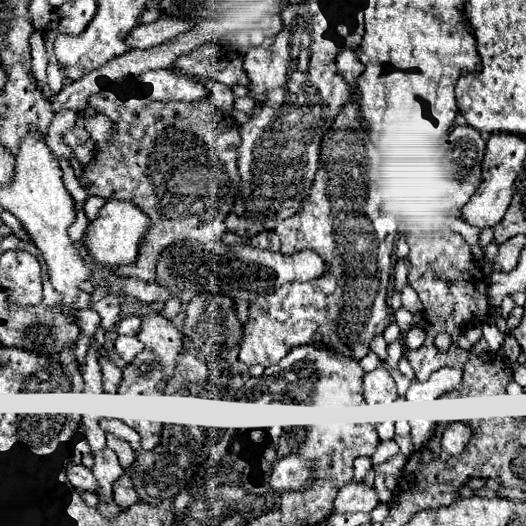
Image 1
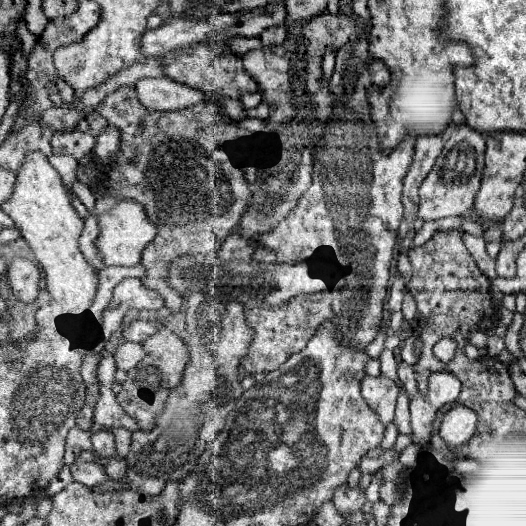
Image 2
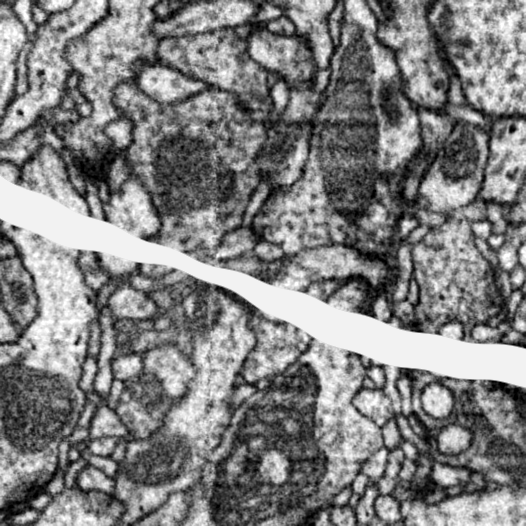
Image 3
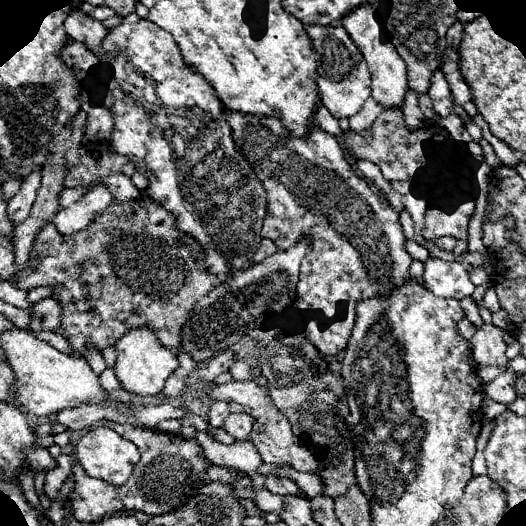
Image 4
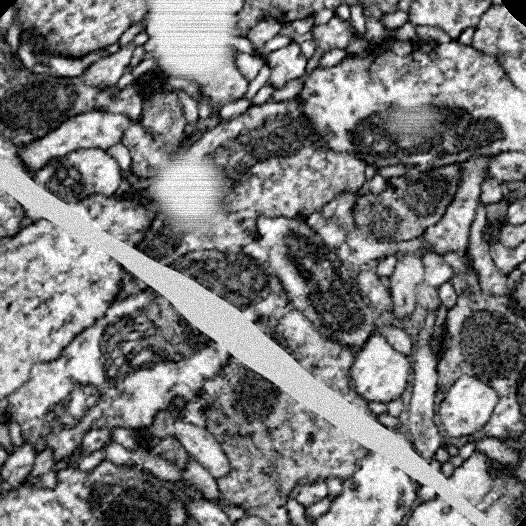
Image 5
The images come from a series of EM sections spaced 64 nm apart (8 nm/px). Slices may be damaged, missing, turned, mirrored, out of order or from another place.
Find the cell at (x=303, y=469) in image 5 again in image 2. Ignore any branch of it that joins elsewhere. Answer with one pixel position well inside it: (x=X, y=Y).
(x=186, y=167)

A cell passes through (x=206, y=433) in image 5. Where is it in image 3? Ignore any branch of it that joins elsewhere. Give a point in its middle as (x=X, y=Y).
(x=165, y=84)

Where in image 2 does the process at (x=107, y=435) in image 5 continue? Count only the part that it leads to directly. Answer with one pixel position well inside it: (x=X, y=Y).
(x=274, y=36)

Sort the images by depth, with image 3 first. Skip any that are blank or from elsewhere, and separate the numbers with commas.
3, 2, 1, 4, 5

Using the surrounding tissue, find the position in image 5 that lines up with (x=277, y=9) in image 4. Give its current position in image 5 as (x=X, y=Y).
(x=4, y=260)

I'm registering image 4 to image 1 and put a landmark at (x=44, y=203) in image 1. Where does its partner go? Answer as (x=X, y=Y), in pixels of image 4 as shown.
(x=70, y=381)

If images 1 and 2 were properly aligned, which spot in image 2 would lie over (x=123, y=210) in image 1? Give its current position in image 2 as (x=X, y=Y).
(x=123, y=217)

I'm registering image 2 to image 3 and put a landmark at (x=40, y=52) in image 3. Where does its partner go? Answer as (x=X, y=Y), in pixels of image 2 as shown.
(x=36, y=63)

